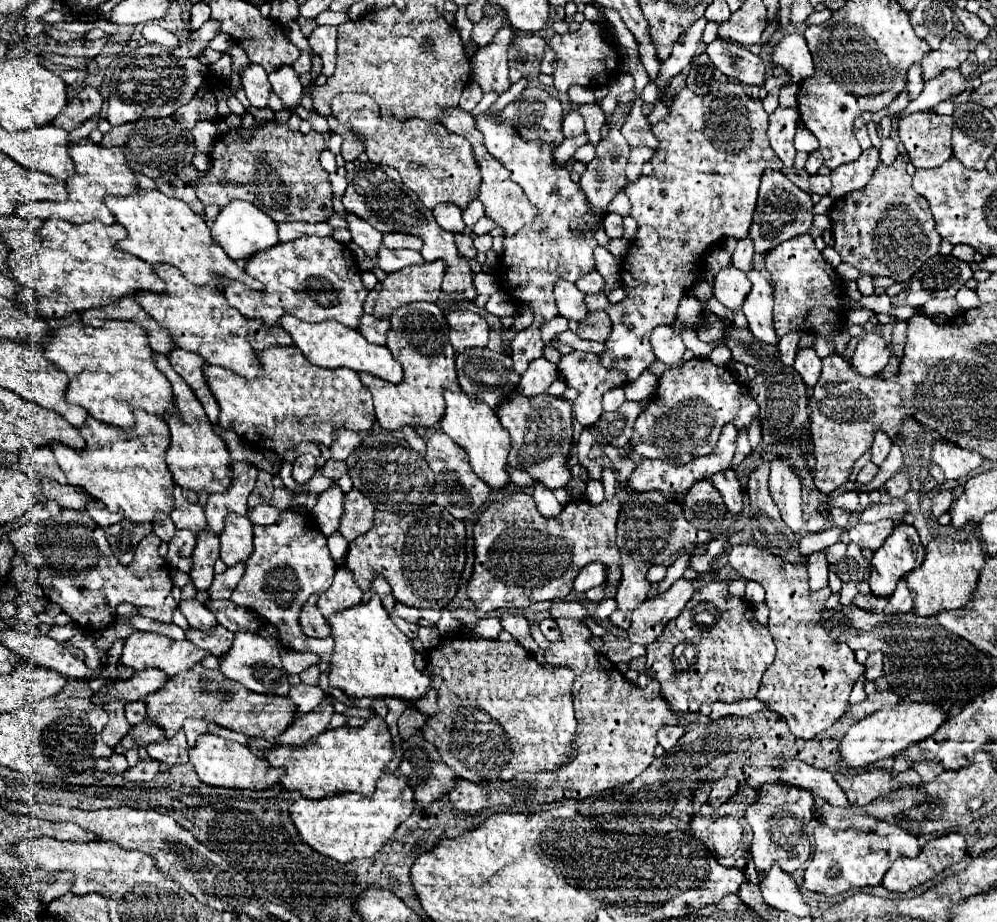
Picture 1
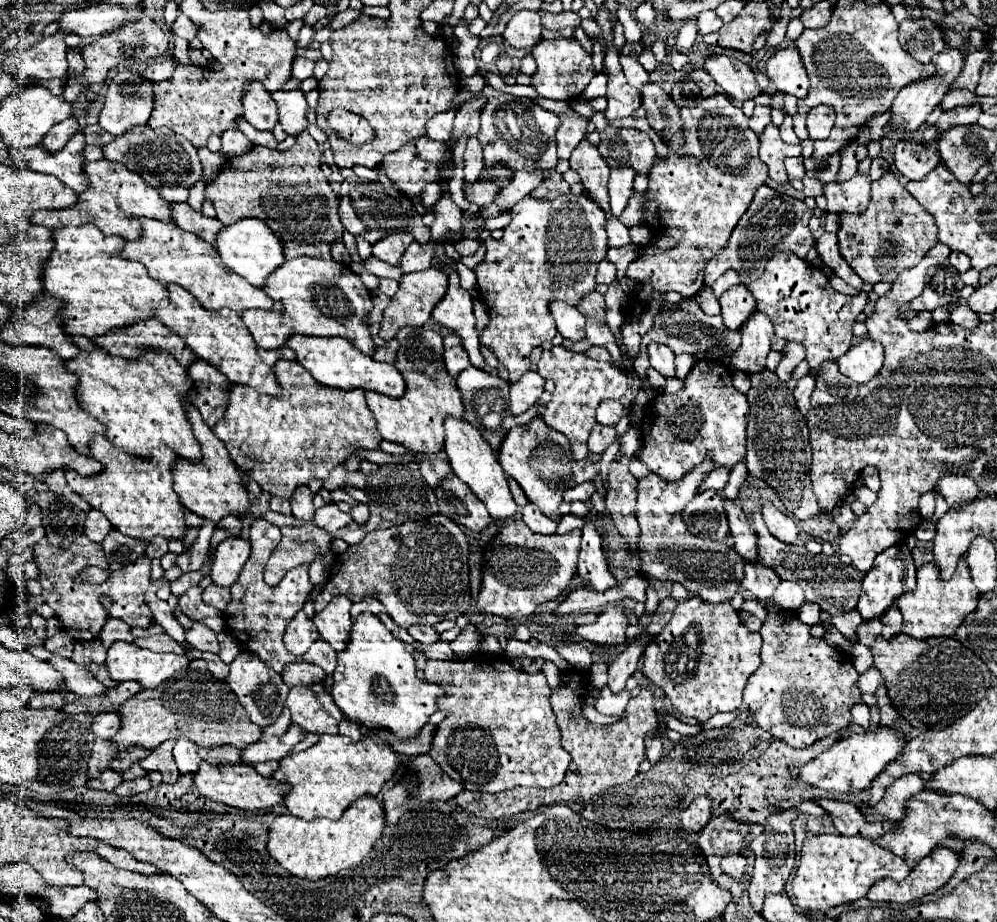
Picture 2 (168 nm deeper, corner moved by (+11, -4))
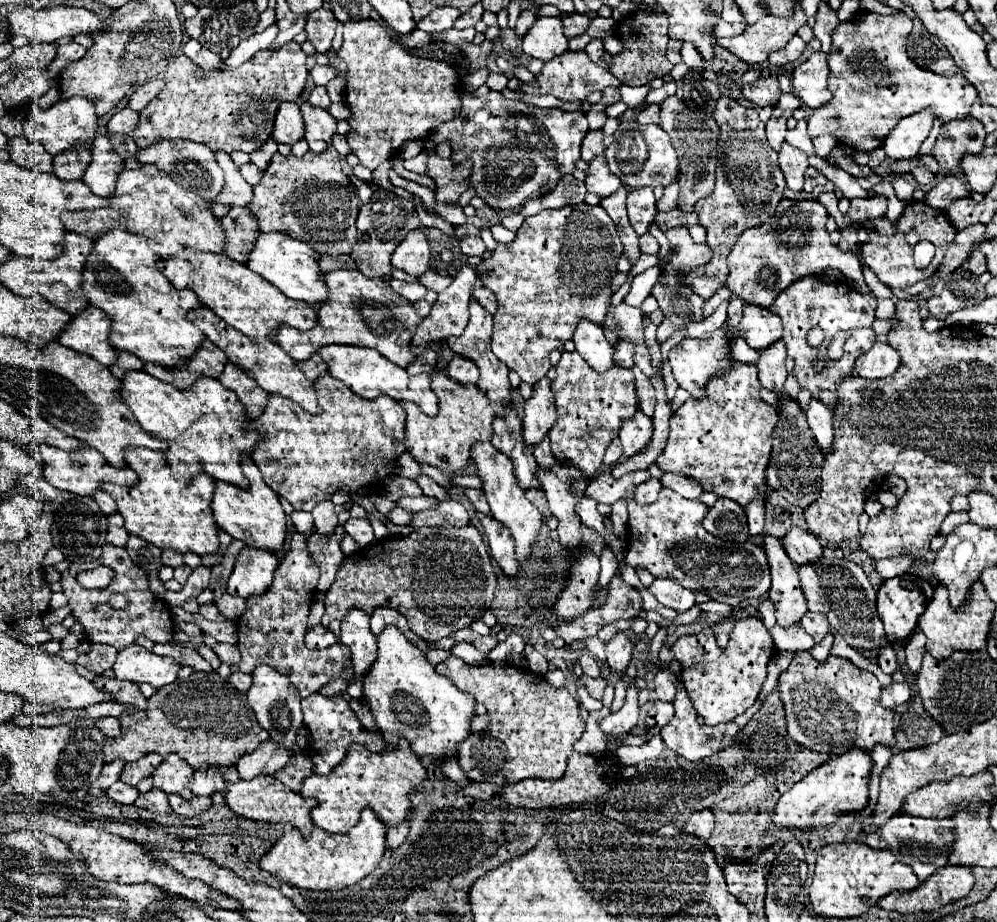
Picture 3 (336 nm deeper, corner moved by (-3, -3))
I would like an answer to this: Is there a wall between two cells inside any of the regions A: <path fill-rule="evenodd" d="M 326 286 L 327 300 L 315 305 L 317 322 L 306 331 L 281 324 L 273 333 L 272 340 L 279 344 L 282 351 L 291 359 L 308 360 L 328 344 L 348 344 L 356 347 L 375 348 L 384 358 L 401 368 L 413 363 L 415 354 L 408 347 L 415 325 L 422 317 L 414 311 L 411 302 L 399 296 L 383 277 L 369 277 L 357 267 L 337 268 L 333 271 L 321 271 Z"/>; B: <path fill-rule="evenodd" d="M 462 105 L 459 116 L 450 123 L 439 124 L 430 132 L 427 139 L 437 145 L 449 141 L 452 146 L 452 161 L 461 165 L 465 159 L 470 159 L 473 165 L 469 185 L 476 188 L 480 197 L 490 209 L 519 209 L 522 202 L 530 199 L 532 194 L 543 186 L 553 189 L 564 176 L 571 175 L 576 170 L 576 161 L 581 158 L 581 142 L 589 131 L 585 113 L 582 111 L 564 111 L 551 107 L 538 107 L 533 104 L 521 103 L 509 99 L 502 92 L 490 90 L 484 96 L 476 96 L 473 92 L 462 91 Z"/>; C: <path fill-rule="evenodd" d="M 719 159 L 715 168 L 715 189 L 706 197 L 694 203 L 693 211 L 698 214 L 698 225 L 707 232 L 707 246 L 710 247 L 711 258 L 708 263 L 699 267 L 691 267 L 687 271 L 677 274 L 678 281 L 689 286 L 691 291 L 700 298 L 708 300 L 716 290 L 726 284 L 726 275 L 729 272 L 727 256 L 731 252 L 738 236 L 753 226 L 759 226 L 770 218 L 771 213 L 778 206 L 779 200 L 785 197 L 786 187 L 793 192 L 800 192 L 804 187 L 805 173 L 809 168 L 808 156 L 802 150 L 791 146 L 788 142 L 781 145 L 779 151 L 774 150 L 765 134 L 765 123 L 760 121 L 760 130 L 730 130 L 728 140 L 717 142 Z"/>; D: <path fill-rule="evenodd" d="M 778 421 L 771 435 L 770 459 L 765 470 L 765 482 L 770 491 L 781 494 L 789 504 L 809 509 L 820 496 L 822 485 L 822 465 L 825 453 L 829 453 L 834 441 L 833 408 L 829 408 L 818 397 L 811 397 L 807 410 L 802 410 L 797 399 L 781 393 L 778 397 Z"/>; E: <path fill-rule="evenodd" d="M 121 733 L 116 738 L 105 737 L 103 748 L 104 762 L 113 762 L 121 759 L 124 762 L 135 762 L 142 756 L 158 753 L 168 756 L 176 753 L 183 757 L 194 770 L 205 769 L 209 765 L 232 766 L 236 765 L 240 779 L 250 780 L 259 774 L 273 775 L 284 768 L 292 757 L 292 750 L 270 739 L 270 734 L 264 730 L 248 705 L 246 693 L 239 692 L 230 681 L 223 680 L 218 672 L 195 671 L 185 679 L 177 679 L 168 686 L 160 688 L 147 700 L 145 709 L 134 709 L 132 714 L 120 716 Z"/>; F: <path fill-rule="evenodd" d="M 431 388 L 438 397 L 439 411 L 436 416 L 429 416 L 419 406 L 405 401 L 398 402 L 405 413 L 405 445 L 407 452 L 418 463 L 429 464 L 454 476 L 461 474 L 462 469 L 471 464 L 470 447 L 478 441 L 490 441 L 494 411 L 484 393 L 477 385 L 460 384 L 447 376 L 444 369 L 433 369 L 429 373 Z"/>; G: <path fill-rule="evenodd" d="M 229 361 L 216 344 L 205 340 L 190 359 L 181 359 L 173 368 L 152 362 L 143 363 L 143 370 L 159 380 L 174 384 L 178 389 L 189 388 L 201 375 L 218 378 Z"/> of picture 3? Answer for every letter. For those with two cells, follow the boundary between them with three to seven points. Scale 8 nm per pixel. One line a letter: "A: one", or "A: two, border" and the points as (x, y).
A: one
B: one
C: two, border (777, 151), (777, 163), (783, 173), (787, 186)
D: two, border (805, 411), (813, 438), (824, 453)
E: two, border (269, 739), (262, 741), (252, 751), (243, 755), (236, 764)
F: one
G: one

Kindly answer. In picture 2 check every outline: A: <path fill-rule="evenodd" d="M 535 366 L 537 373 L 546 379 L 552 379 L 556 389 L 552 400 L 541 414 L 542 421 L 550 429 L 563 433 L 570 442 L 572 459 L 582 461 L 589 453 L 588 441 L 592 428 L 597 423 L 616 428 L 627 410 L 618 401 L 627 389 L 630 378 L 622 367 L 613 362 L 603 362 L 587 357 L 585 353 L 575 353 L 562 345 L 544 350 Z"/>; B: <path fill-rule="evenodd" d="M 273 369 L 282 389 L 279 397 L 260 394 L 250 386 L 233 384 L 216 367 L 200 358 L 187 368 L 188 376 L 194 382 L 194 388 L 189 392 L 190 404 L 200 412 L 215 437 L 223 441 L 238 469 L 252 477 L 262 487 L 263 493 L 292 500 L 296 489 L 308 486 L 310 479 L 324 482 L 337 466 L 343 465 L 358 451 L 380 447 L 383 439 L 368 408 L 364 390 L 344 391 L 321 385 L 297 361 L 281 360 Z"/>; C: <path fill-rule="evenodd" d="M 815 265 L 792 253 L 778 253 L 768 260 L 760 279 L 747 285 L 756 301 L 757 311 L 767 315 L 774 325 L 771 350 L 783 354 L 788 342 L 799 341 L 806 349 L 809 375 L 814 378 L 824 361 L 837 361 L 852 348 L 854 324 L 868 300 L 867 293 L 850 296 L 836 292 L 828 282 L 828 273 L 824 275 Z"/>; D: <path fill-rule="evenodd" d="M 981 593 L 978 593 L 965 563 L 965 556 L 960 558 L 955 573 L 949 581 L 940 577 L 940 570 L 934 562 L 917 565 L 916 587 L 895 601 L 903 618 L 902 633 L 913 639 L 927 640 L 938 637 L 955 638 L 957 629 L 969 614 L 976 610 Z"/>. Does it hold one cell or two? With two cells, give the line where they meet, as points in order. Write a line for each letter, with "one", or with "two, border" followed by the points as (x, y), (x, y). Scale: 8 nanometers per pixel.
A: two, border (617, 400), (606, 399), (599, 404), (595, 415), (597, 421)
B: two, border (232, 383), (228, 390), (228, 402), (223, 416), (212, 428)
C: one
D: one

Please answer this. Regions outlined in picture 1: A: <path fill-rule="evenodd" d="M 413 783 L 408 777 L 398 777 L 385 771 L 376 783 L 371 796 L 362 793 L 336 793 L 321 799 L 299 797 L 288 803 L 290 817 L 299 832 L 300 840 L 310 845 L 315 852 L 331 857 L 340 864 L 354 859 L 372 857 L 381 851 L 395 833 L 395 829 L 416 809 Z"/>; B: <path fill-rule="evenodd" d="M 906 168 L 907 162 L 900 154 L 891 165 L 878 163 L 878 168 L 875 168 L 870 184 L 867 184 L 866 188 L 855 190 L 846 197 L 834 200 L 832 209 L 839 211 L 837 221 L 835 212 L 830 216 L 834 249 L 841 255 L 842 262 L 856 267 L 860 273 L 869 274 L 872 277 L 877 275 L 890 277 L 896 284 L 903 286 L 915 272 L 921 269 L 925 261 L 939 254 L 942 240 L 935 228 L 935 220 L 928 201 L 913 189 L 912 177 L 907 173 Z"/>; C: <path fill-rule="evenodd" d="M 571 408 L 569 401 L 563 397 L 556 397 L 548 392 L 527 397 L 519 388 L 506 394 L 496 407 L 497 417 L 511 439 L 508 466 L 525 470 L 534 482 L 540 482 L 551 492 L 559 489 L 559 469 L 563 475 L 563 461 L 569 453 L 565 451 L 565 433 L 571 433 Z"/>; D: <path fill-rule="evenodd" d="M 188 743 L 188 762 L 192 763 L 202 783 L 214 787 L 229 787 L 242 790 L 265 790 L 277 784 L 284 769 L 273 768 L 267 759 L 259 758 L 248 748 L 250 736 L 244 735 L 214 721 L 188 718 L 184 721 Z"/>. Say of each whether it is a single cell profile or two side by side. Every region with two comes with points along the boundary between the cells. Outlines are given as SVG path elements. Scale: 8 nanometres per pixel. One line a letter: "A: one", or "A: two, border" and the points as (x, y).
A: one
B: one
C: one
D: two, border (247, 746), (213, 732), (204, 732), (188, 748)

